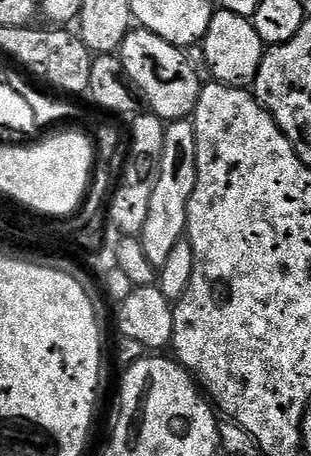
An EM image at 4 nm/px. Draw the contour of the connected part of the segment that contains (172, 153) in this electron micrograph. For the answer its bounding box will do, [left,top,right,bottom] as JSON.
[140,121,198,268]

